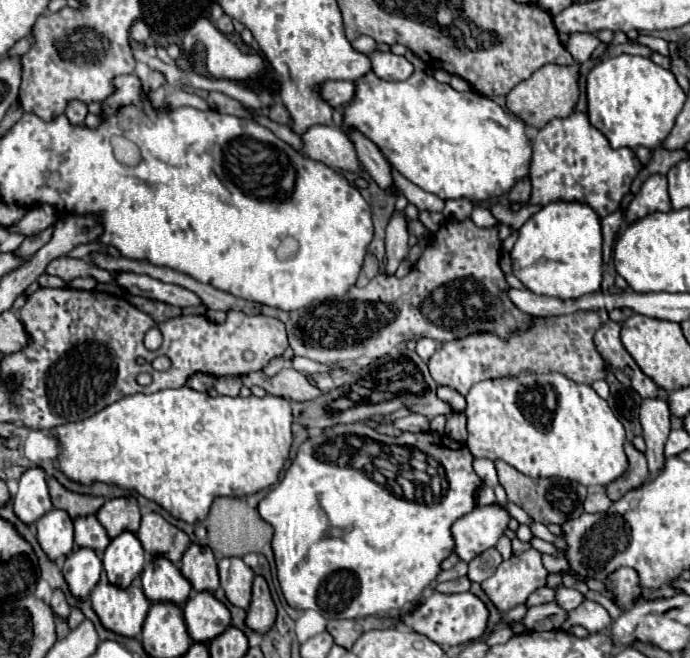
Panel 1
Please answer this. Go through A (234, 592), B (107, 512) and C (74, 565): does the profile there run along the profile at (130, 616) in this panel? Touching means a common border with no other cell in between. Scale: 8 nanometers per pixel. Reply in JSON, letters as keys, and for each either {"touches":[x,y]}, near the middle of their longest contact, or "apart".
{"A":"apart","B":"apart","C":{"touches":[94,586]}}

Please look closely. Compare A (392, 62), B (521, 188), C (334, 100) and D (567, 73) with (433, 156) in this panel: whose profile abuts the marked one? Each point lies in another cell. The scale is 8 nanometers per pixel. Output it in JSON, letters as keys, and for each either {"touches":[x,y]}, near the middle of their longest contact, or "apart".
{"A":{"touches":[396,80]},"B":{"touches":[516,183]},"C":{"touches":[353,98]},"D":{"touches":[517,116]}}

